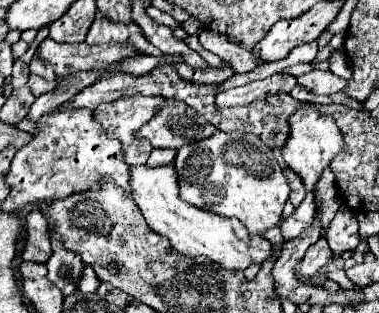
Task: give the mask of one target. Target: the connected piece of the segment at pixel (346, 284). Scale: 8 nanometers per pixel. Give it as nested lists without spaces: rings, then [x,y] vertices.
[[[337,268],[337,270],[331,270],[331,272],[326,273],[327,278],[335,280],[341,288],[355,288],[353,282],[349,282],[349,278],[345,278],[345,270],[343,268]]]

